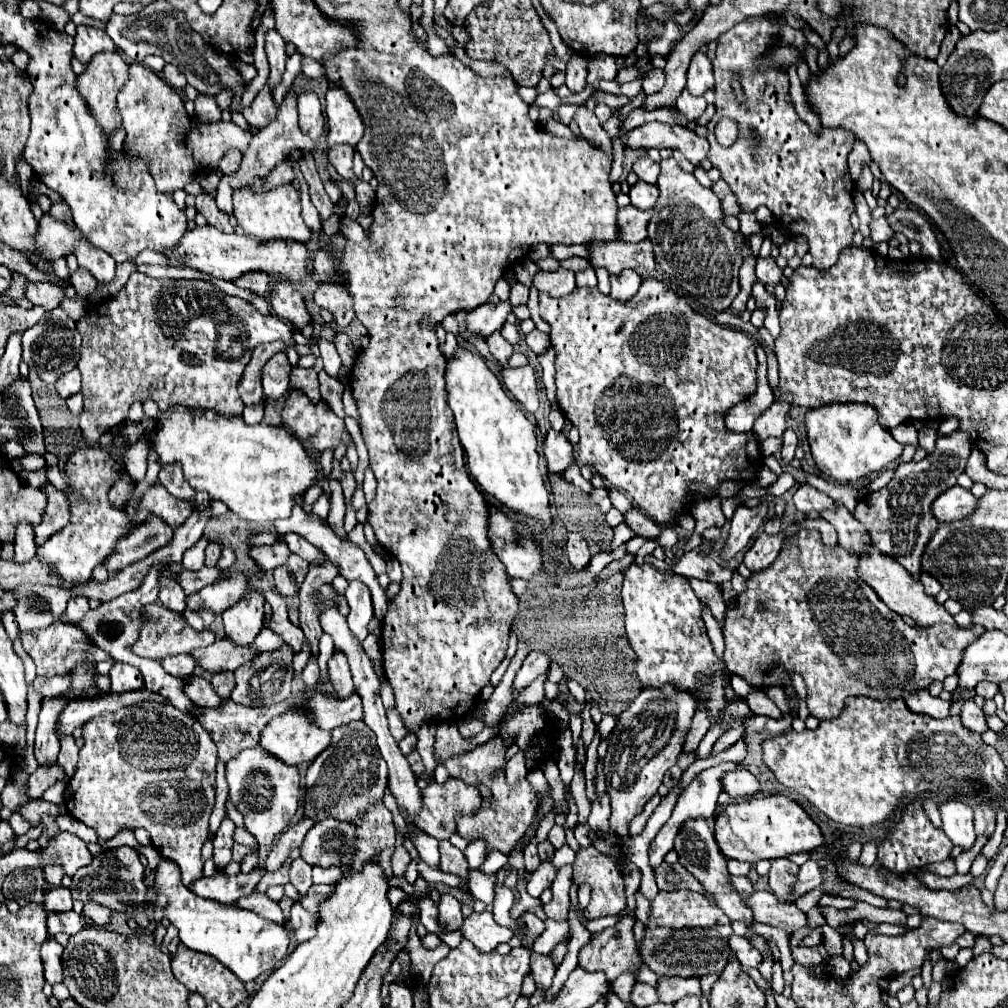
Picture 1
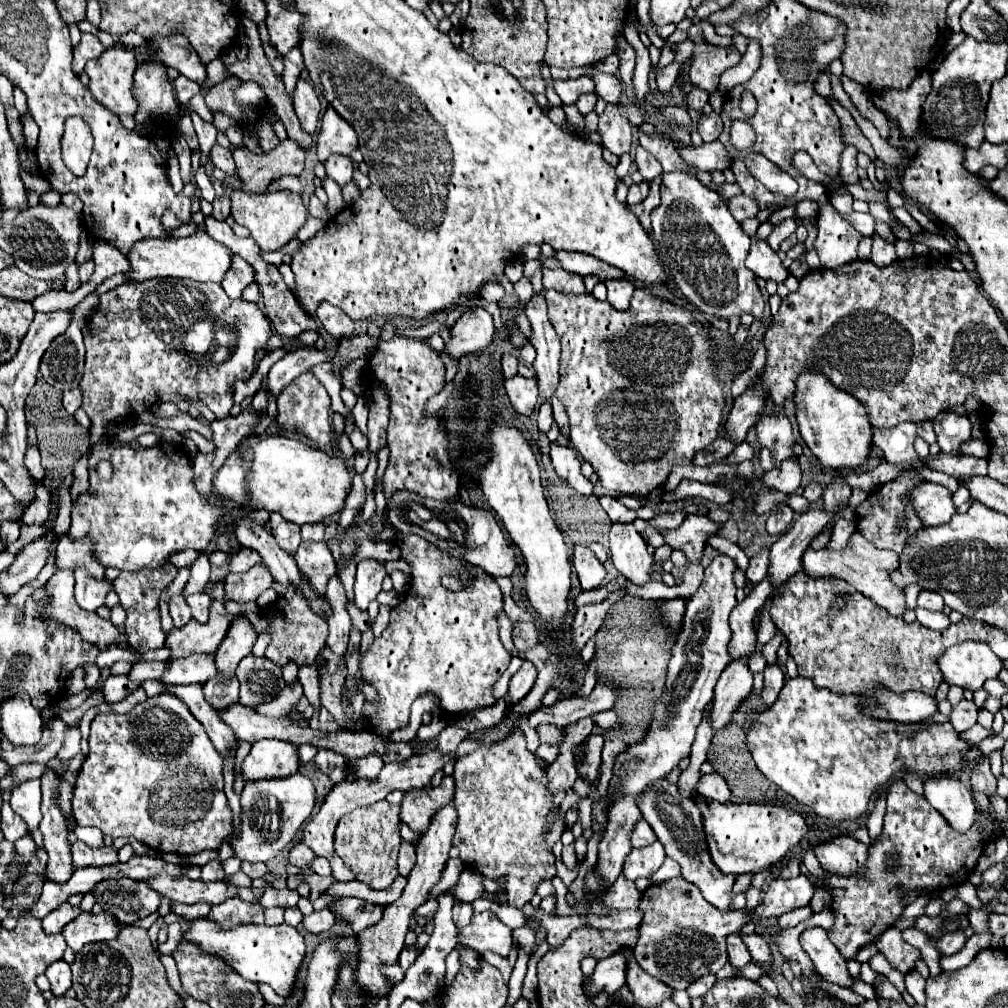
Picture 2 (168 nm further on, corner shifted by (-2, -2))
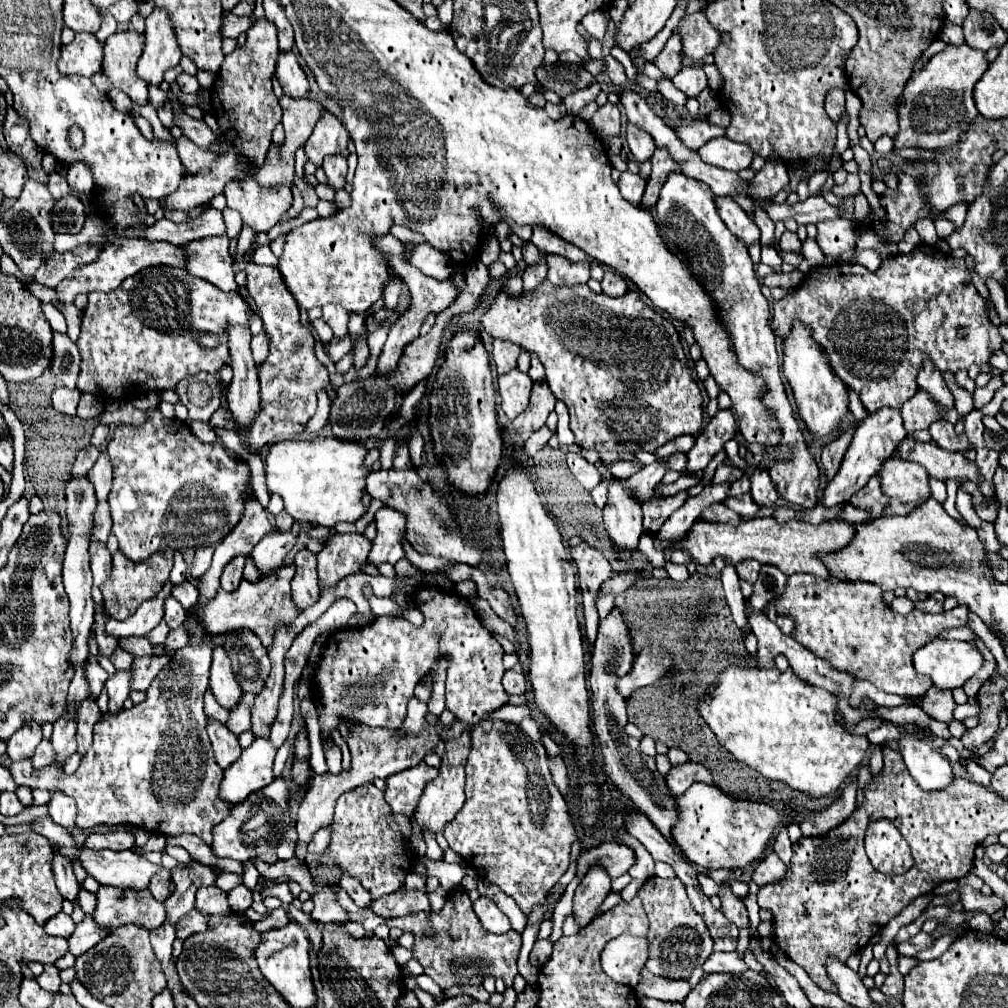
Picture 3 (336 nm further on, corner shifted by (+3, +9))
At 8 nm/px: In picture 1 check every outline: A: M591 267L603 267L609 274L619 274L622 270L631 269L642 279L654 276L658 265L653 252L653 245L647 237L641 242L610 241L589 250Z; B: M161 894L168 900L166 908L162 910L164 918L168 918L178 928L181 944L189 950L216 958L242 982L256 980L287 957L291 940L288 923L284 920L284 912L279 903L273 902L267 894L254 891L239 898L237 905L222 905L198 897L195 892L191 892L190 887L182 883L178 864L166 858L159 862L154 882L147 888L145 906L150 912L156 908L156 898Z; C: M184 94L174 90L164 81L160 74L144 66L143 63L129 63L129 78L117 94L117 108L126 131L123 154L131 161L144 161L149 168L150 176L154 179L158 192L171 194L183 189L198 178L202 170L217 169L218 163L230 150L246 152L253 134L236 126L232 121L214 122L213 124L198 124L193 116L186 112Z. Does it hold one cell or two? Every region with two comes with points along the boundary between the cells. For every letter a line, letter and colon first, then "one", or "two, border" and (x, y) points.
A: one
B: two, border (237, 906), (254, 911), (267, 919), (287, 926)
C: one

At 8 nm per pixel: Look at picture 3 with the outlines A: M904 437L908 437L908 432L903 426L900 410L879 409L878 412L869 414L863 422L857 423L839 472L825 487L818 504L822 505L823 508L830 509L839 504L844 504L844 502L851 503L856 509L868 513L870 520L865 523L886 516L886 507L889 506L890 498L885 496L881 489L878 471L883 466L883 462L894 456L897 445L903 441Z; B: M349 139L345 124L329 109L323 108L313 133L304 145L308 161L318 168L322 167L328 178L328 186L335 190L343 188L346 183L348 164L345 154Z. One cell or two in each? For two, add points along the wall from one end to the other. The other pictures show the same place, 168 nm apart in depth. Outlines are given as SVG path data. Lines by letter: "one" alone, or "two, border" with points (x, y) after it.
A: two, border (877, 474), (873, 475), (848, 502)
B: two, border (344, 154), (328, 155), (321, 162), (321, 166)

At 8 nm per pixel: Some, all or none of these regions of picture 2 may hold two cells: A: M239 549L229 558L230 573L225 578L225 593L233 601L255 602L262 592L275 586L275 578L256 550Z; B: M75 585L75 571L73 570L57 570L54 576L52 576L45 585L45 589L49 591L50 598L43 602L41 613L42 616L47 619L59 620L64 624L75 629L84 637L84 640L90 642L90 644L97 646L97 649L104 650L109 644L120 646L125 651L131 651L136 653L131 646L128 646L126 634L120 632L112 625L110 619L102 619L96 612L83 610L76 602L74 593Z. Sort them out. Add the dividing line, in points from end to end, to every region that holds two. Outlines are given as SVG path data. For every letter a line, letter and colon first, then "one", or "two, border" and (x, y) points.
A: two, border (261, 561), (246, 571), (230, 573)
B: one

